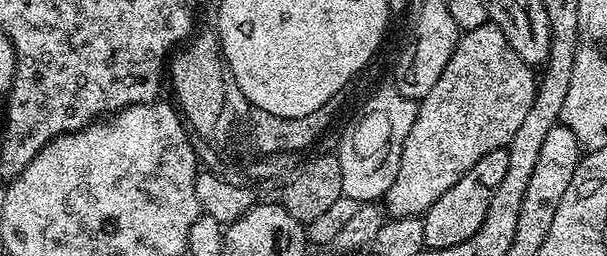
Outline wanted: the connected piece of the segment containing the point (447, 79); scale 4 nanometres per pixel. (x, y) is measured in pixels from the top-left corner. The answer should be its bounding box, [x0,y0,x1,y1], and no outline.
[384,23,538,217]

